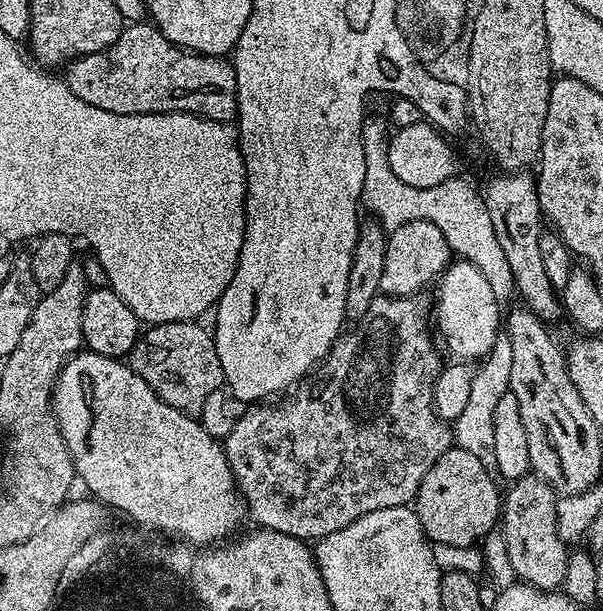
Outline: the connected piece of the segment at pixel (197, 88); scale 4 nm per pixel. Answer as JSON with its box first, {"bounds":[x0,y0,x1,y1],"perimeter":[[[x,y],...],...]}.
{"bounds":[64,21,237,124],"perimeter":[[[149,21],[128,24],[107,49],[72,60],[64,71],[65,84],[79,101],[87,101],[87,105],[95,105],[95,109],[107,109],[107,113],[163,115],[167,111],[182,111],[227,124],[237,118],[237,82],[232,62],[225,57],[197,55],[194,51],[176,47]]]}

